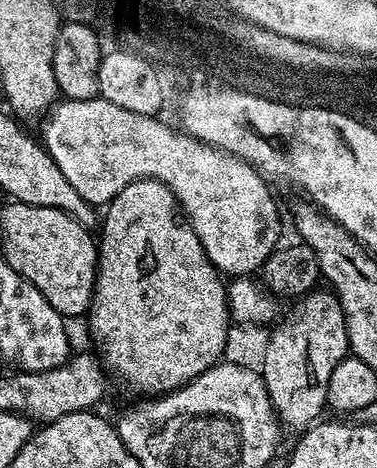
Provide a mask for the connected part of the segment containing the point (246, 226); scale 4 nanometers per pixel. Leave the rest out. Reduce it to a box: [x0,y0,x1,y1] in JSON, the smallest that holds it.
[42,98,282,278]

